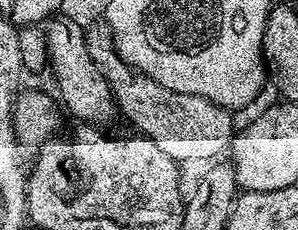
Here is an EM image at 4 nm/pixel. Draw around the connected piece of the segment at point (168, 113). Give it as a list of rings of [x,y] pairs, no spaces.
[[[104,29],[101,30],[88,31],[89,51],[113,90],[120,117],[125,117],[137,129],[134,131],[138,135],[150,138],[178,164],[205,161],[208,163],[210,160],[220,159],[229,148],[235,133],[234,115],[226,107],[203,96],[163,88],[163,84],[151,80],[143,73],[135,72],[113,47],[112,37]]]

